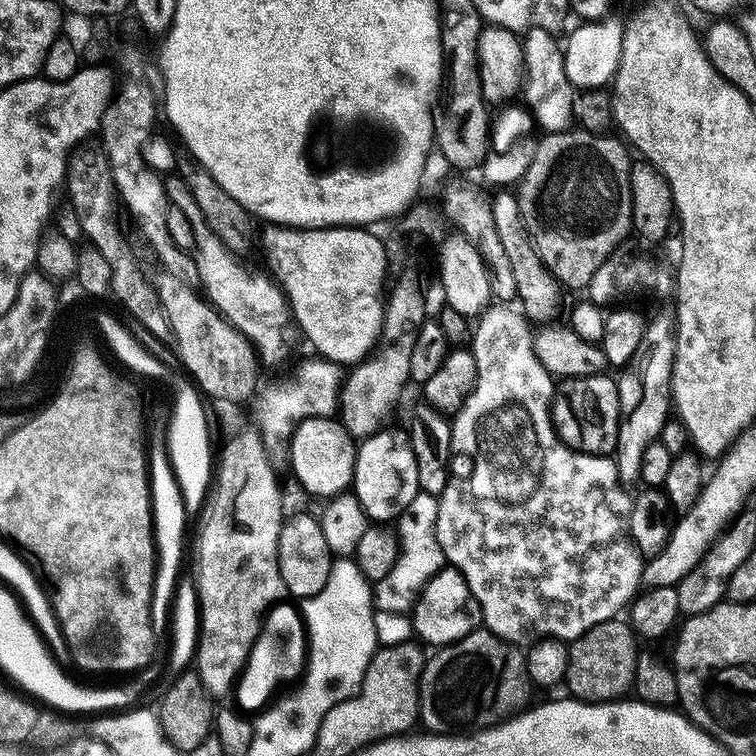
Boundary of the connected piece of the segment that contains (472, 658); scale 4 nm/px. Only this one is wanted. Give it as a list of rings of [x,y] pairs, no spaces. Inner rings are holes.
[[[477,626],[473,632],[452,644],[445,644],[433,656],[427,657],[424,672],[420,676],[420,715],[419,723],[425,724],[432,734],[471,734],[482,732],[486,728],[495,728],[520,715],[529,707],[528,688],[530,681],[525,653],[508,640],[498,638],[483,626]]]

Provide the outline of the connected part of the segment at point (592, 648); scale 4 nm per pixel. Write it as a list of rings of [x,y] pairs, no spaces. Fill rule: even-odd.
[[[623,619],[607,620],[582,634],[568,644],[568,665],[566,666],[566,688],[575,699],[589,704],[615,702],[627,697],[636,683],[636,658],[638,637],[631,623]]]

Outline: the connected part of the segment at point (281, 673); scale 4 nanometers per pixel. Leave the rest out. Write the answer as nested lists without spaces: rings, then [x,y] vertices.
[[[288,602],[273,605],[261,623],[260,636],[251,648],[244,669],[237,679],[234,688],[237,707],[244,712],[261,711],[275,697],[274,692],[282,684],[295,683],[303,675],[306,659],[306,625],[299,609],[288,605]]]

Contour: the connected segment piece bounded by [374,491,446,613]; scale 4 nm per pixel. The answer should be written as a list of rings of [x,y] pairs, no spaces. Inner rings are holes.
[[[421,491],[398,517],[396,533],[400,539],[400,556],[390,574],[386,574],[386,577],[375,583],[376,608],[395,613],[408,612],[415,603],[416,595],[427,584],[430,577],[445,567],[444,551],[436,536],[437,502],[437,497]]]

